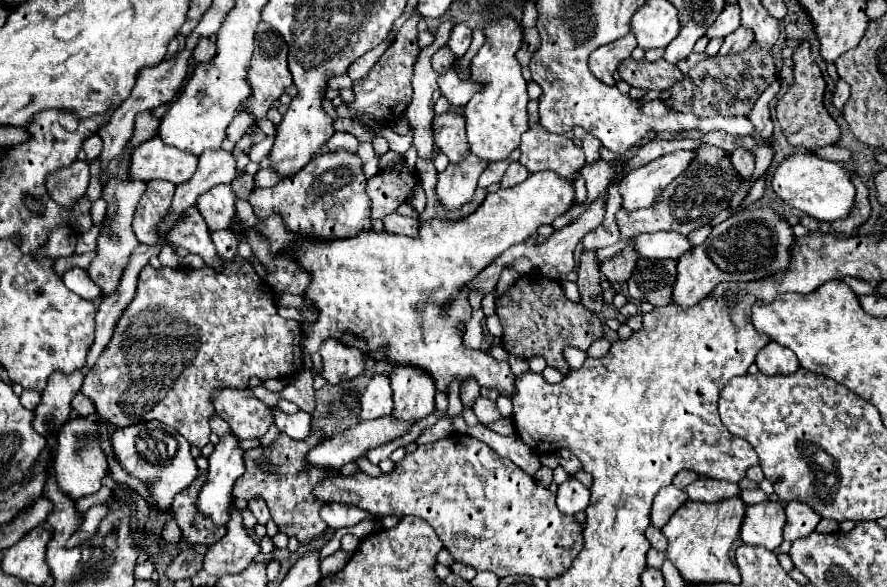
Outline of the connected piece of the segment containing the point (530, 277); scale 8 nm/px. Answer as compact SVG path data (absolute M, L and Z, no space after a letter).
M542 273L522 275L496 303L496 315L504 327L502 347L516 357L530 359L540 355L546 363L558 369L562 375L568 373L568 363L562 357L564 347L576 347L586 351L594 339L602 337L602 319L588 311L584 305L566 299L562 285Z

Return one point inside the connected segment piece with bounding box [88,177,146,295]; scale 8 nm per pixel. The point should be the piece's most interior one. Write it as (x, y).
(115, 243)

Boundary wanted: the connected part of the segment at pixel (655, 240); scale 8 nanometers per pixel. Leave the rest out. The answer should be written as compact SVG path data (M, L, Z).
M642 233L634 239L634 247L636 247L638 255L652 257L652 259L678 259L684 253L692 251L688 237L680 237L678 233Z

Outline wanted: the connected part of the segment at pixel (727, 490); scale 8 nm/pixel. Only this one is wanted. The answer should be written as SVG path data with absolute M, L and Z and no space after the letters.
M698 479L692 485L688 485L684 491L686 491L688 499L704 501L704 503L714 503L714 501L720 501L720 499L740 495L740 489L738 489L736 483L718 481L718 479Z

